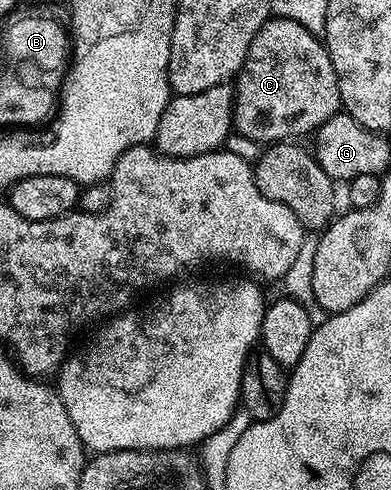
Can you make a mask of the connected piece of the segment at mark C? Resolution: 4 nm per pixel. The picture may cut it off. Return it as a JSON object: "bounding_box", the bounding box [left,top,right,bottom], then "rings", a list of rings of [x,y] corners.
{"bounding_box":[232,17,341,144],"rings":[[[269,17],[268,22],[254,36],[248,59],[234,79],[236,103],[232,109],[232,124],[240,138],[249,138],[261,144],[275,144],[299,139],[299,134],[311,135],[326,120],[341,113],[338,75],[323,41],[311,34],[302,24],[289,18]]]}

